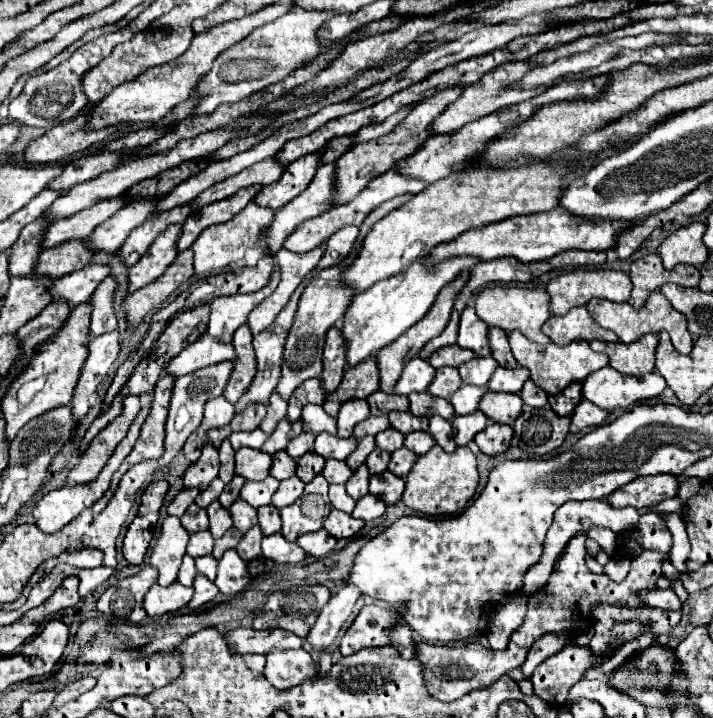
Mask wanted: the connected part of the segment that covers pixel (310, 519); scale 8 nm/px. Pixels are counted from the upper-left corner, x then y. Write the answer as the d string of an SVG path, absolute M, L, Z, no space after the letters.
M318 474L306 484L302 496L294 504L280 510L284 538L296 542L300 534L320 530L330 510L332 504L328 500L328 482Z

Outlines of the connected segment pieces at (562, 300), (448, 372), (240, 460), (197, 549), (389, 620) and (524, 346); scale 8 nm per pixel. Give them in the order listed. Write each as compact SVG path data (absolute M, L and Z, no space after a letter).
M576 270L576 272L566 272L550 280L548 284L548 294L550 294L550 312L554 316L562 316L564 312L576 308L576 306L586 306L592 298L606 298L612 302L628 302L632 292L632 282L626 272L616 272L616 270Z
M440 368L436 370L436 378L430 384L428 392L432 396L440 396L440 398L450 398L458 388L460 388L462 380L456 368Z
M240 448L236 452L236 474L246 480L264 480L270 472L272 456L256 448Z
M210 530L196 532L196 534L190 536L190 542L188 542L188 556L198 558L198 556L212 554L212 546L214 546L214 538L212 538Z
M364 606L362 612L356 616L354 624L346 630L346 634L340 640L340 654L350 656L362 648L374 648L374 646L388 646L388 630L394 624L396 616L392 616L388 610L378 606Z
M512 332L508 340L510 340L510 348L512 348L512 354L518 360L518 364L528 368L530 374L532 374L532 382L536 386L540 386L542 390L546 390L548 394L558 394L572 382L584 382L588 374L592 374L594 370L600 370L602 366L608 364L606 354L594 352L588 346L588 342L582 342L582 340L576 340L576 342L568 344L568 346L564 346L564 348L556 346L552 342L548 346L534 344L520 332Z

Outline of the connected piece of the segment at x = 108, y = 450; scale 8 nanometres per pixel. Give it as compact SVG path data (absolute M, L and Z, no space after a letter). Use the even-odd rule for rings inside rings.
M126 396L122 414L114 418L88 446L88 450L80 456L80 462L72 468L68 474L68 484L86 484L96 480L100 470L106 466L108 458L112 456L118 442L126 436L132 420L140 412L140 398L138 396Z

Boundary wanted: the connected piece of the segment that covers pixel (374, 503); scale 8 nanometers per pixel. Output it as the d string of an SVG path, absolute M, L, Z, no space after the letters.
M366 494L364 498L360 498L360 500L356 502L356 508L354 508L352 516L354 516L354 518L360 518L360 520L364 520L364 522L370 522L370 520L380 518L380 516L384 514L384 510L386 510L386 504L380 502L380 498L376 498L376 496L372 496L372 494Z

